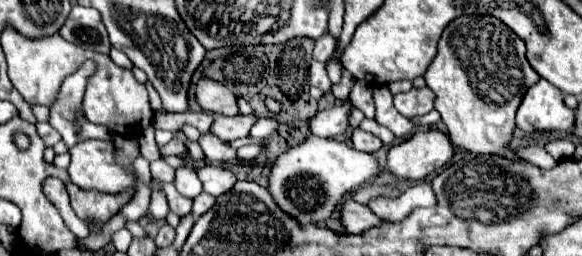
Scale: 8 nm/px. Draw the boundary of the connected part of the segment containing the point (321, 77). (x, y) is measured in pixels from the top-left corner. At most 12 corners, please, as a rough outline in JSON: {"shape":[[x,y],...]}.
{"shape":[[310,64],[310,85],[323,92],[331,90],[324,64]]}

